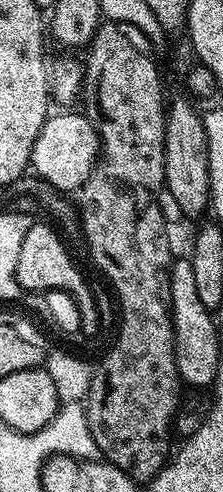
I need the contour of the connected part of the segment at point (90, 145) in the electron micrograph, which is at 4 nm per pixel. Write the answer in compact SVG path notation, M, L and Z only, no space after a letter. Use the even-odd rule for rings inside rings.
M59 110L61 112L48 115L41 126L37 138L33 142L30 167L34 175L58 188L64 194L82 189L83 184L91 177L93 169L101 156L99 135L91 124L91 120L82 111Z

